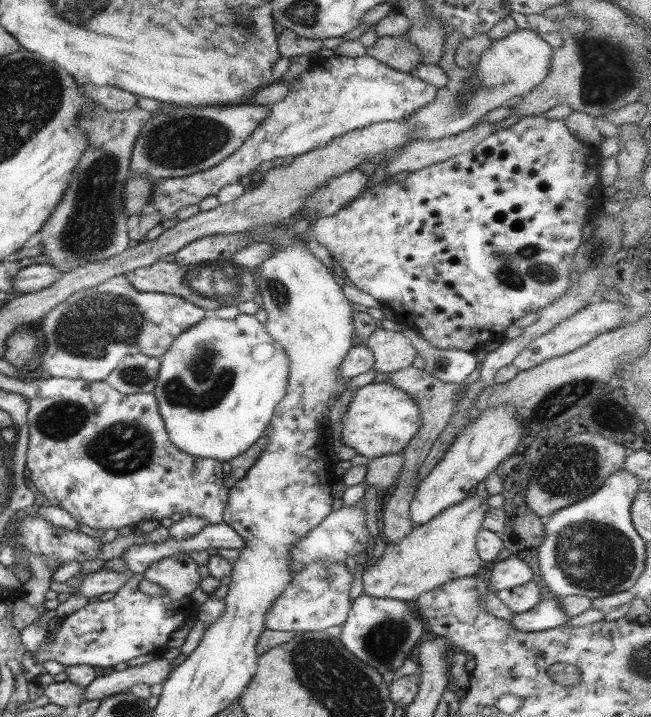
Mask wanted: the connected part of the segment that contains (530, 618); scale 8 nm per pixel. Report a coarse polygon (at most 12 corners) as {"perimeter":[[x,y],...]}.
{"perimeter":[[558,597],[514,614],[520,632],[542,632],[566,625],[570,617]]}

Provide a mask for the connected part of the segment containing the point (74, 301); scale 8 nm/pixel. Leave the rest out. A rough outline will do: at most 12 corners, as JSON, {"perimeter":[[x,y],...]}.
{"perimeter":[[126,275],[42,318],[41,368],[104,381],[208,314]]}

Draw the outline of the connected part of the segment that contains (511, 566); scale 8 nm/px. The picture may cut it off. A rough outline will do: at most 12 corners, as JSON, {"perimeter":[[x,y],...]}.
{"perimeter":[[521,558],[498,561],[489,587],[498,592],[523,586],[534,572]]}

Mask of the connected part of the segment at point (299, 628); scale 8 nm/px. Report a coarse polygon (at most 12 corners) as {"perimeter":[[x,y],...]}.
{"perimeter":[[344,563],[306,565],[266,629],[341,628],[354,581]]}

